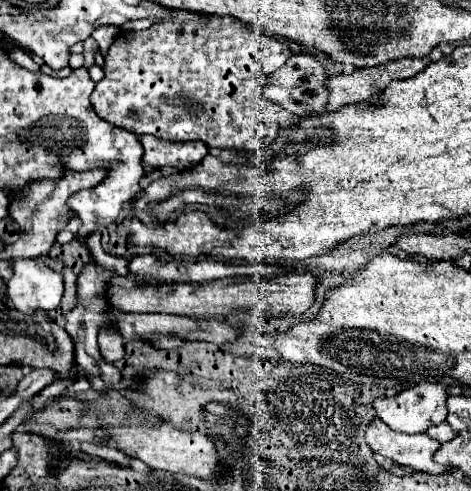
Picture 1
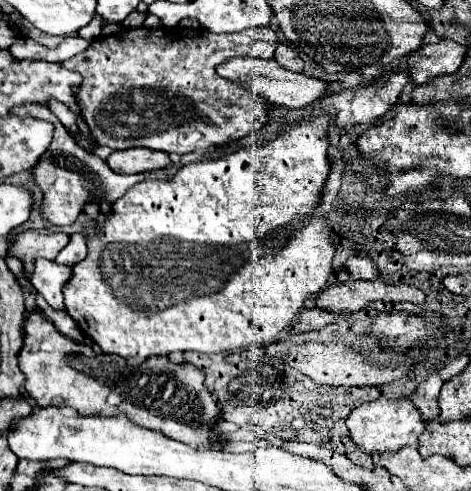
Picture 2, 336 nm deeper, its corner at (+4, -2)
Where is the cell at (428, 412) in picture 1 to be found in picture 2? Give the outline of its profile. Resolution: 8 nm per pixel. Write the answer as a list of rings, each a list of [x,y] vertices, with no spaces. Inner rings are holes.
[[[409,396],[397,400],[377,398],[373,402],[365,402],[357,406],[347,418],[347,428],[351,440],[361,450],[369,454],[381,454],[389,450],[399,450],[401,446],[417,446],[417,438],[425,430],[425,420]]]

